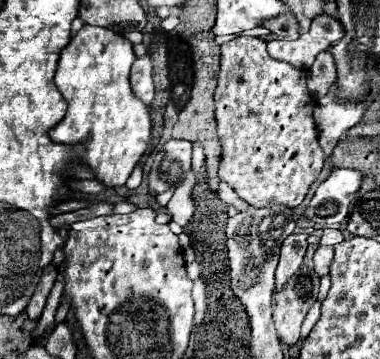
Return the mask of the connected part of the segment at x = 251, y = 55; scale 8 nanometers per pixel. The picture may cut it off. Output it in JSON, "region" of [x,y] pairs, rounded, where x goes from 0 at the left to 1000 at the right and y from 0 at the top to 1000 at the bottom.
{"region":[[[632,97],[584,125],[574,242],[563,259],[574,393],[584,409],[574,493],[663,577],[700,577],[711,565],[742,565],[761,579],[787,574],[847,476],[853,426],[837,404],[837,359],[826,343],[832,276],[821,276],[811,253],[805,220],[811,209],[800,192],[711,159],[700,114],[684,103]]]}

